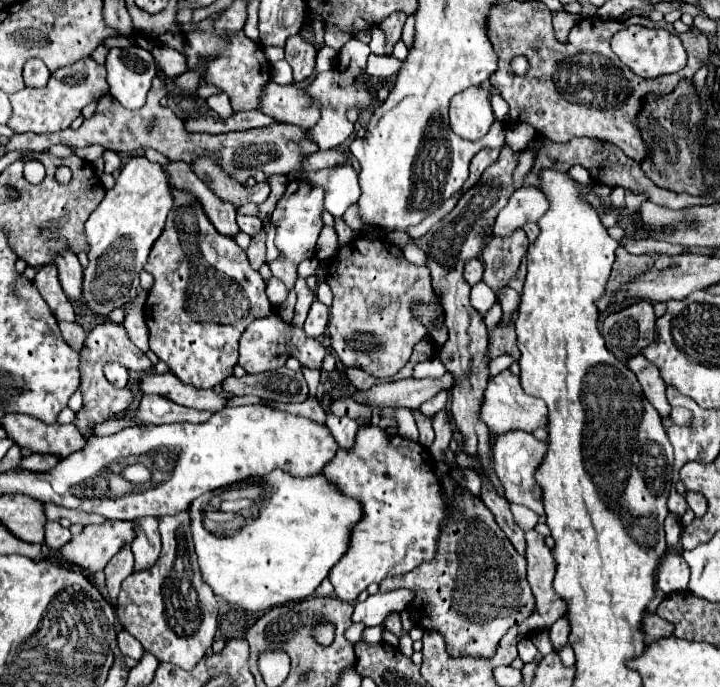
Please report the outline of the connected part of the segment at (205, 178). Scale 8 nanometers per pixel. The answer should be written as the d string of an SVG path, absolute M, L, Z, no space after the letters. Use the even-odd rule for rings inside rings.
M201 155L195 161L191 161L191 171L205 183L209 189L225 201L233 201L235 205L245 203L263 203L269 197L269 177L265 177L263 183L257 183L255 187L243 187L235 183L215 161L213 157Z

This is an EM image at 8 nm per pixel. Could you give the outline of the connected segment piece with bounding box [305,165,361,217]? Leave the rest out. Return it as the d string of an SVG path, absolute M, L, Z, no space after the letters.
M337 165L321 171L309 171L305 173L305 179L325 189L325 209L333 217L341 217L347 211L347 207L357 203L357 199L361 197L357 173L351 165Z

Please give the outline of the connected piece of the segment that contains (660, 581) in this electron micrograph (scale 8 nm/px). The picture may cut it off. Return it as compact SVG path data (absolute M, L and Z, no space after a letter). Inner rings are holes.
M667 551L657 567L655 585L665 593L679 593L685 591L689 583L689 567L679 551Z

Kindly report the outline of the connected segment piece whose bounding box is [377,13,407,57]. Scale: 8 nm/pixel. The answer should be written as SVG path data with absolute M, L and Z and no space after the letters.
M393 13L387 19L383 19L377 27L385 33L385 55L389 57L393 53L393 45L401 39L401 31L405 25L405 13Z

